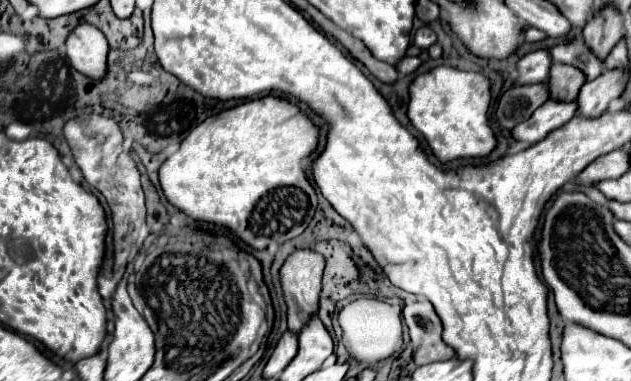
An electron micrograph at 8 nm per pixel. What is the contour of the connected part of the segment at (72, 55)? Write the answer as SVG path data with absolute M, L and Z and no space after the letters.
M78 24L66 40L66 54L72 66L94 82L106 78L108 50L106 36L92 24Z

